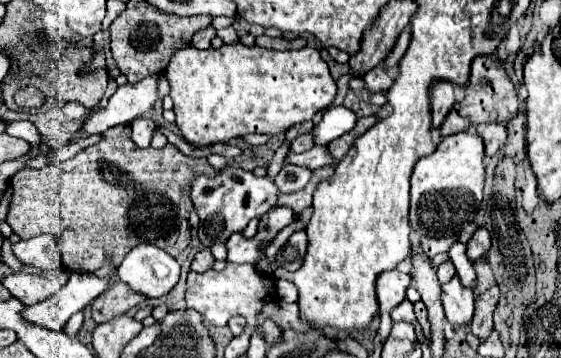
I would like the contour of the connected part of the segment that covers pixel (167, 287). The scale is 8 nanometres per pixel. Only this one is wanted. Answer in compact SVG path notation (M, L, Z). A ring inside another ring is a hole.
M140 244L128 252L118 268L118 278L148 298L168 294L178 278L180 264L154 244Z

